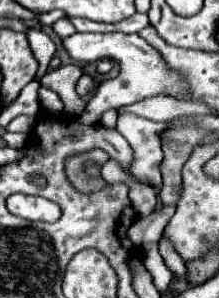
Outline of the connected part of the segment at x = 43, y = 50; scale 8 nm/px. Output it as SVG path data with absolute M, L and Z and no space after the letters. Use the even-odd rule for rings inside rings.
M29 30L27 38L33 44L33 52L37 52L37 60L41 64L41 68L37 70L37 78L39 78L39 74L43 74L43 70L47 70L47 64L49 64L51 56L55 54L55 42L45 32L39 32L39 30Z

